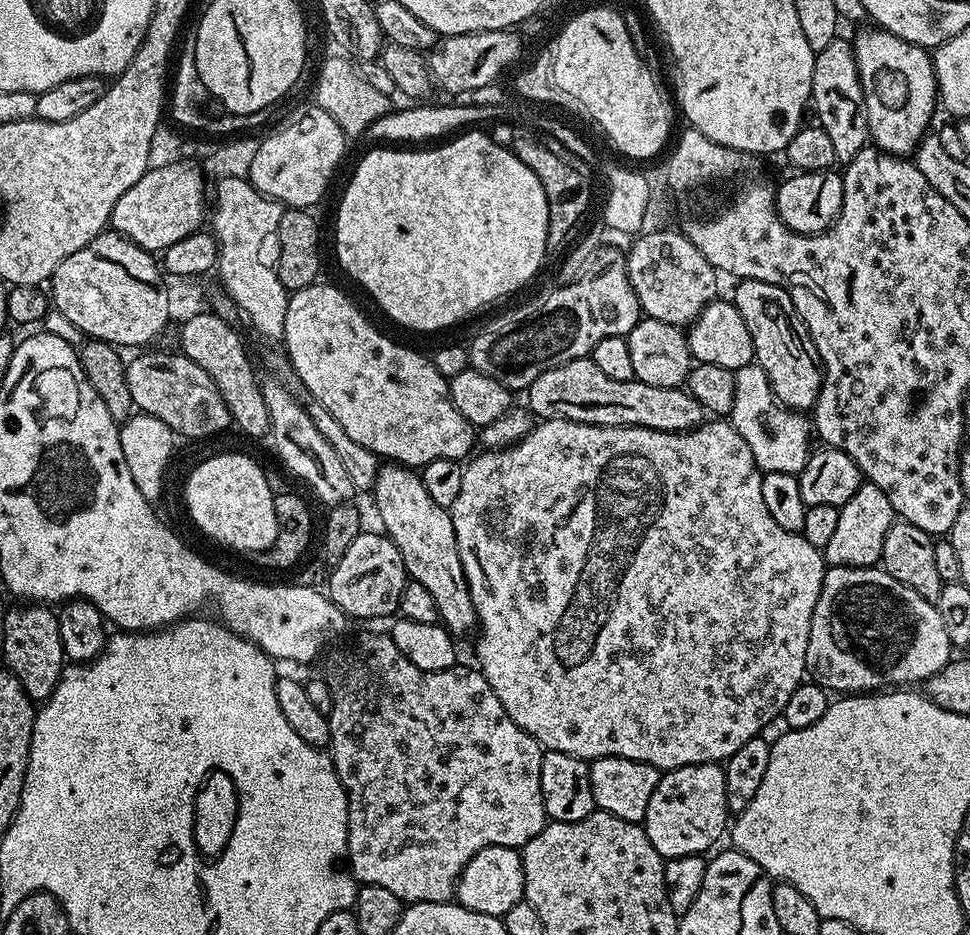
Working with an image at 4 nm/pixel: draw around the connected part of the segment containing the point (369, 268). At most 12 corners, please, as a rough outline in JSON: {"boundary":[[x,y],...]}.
{"boundary":[[468,130],[376,146],[336,256],[404,328],[516,292],[538,174]]}

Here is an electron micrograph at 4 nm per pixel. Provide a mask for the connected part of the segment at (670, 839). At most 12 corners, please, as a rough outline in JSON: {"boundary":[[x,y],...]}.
{"boundary":[[719,763],[665,771],[642,821],[665,858],[715,849],[729,824]]}

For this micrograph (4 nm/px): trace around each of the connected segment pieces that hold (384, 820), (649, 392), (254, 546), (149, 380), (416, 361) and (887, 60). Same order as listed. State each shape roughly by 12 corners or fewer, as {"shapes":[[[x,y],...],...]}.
{"shapes":[[[368,632],[322,672],[347,867],[449,903],[546,823],[479,667]],[[590,358],[526,389],[531,415],[603,428],[689,432],[683,387],[614,382]],[[240,452],[184,484],[193,522],[240,552],[278,534],[274,488]],[[183,354],[125,365],[133,405],[175,435],[231,427],[213,379]],[[334,285],[289,295],[282,343],[358,446],[413,470],[477,429],[431,359]],[[851,41],[871,143],[915,153],[936,108],[929,49]]]}

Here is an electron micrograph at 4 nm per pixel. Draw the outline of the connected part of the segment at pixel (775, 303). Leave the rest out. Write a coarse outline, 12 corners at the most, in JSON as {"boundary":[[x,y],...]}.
{"boundary":[[735,281],[754,360],[785,408],[815,409],[820,355],[784,288]]}

